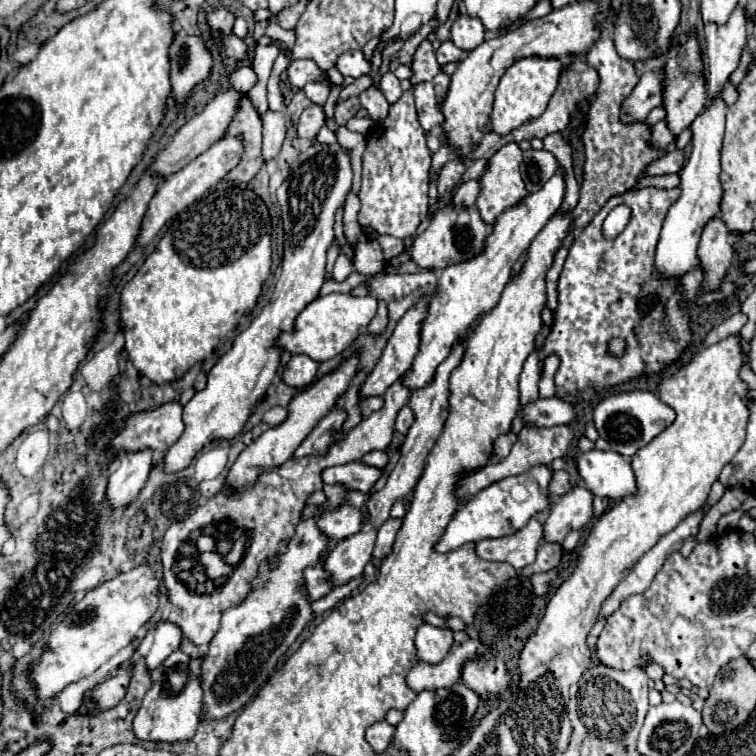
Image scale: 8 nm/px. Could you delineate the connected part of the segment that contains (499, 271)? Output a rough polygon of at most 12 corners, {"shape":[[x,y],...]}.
{"shape":[[559,167],[505,209],[483,253],[445,267],[405,373],[425,387],[499,303],[513,263],[559,211]]}

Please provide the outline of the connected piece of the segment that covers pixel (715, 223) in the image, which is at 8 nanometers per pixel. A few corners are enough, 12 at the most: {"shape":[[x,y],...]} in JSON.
{"shape":[[707,221],[699,243],[701,291],[719,287],[735,251],[727,225]]}

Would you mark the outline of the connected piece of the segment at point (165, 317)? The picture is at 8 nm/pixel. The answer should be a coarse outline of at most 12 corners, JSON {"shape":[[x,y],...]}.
{"shape":[[247,187],[177,215],[123,287],[127,359],[181,379],[271,271]]}

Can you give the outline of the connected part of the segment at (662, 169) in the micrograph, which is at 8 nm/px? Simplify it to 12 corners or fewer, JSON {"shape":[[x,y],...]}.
{"shape":[[671,151],[647,167],[643,177],[679,173],[683,151]]}

